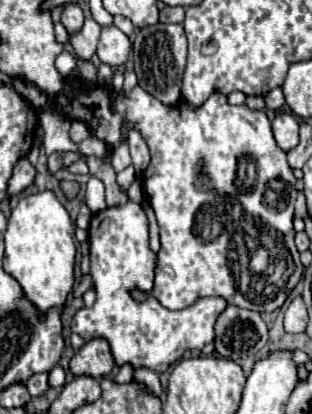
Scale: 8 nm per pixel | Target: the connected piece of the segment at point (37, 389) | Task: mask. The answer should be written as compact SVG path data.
M48 373L34 375L32 381L28 381L26 385L30 387L30 383L32 383L32 397L38 397L38 395L42 395L42 393L46 393L50 389L50 385L48 385Z

